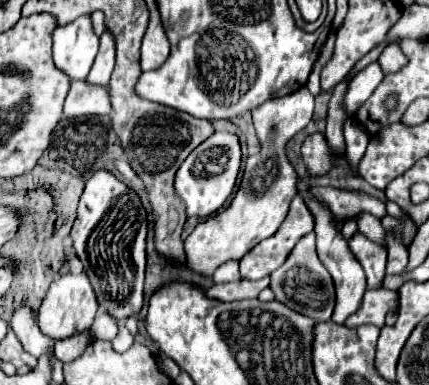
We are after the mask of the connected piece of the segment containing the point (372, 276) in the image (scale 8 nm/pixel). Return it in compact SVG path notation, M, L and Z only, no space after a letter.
M355 232L355 236L349 240L349 248L367 274L367 288L381 288L387 264L387 248L383 244L371 242L361 232Z

